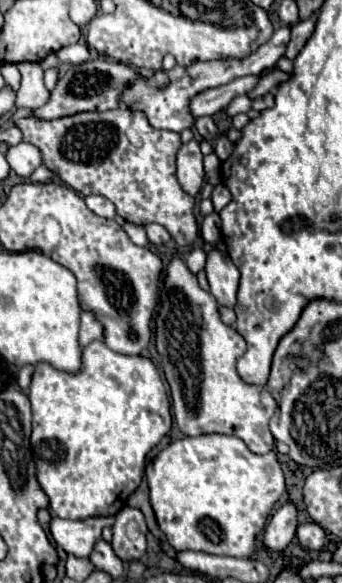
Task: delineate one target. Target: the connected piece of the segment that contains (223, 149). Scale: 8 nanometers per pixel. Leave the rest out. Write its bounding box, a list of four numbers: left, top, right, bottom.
[214,133,234,161]

